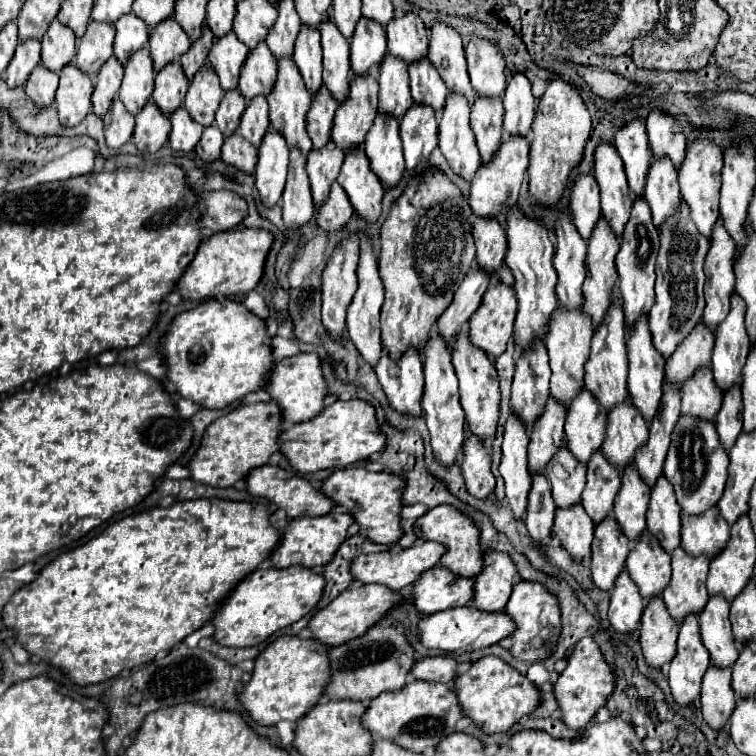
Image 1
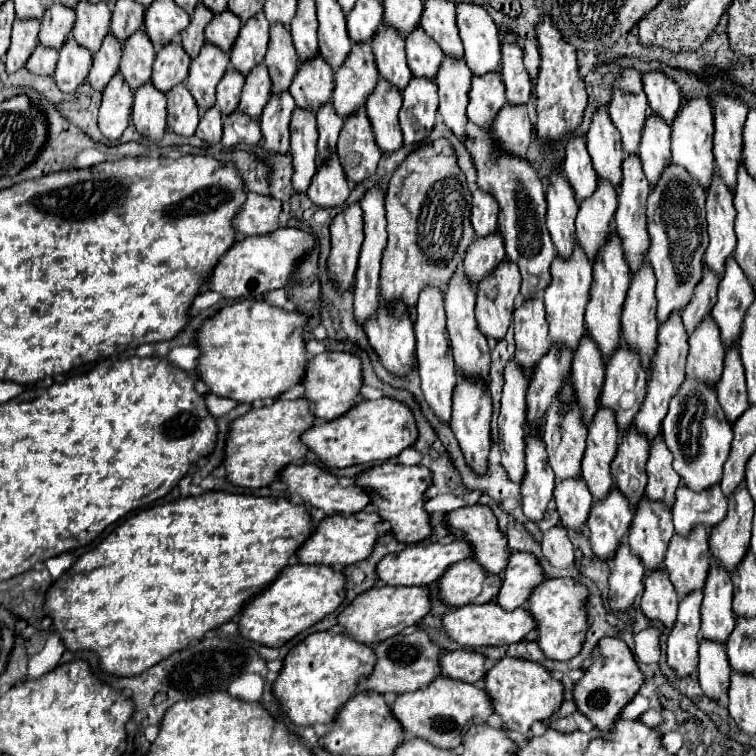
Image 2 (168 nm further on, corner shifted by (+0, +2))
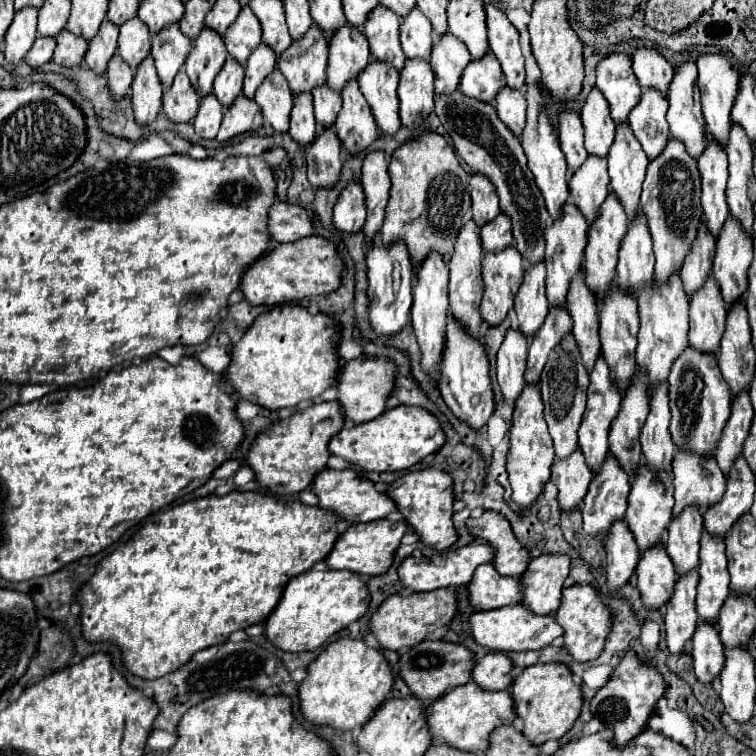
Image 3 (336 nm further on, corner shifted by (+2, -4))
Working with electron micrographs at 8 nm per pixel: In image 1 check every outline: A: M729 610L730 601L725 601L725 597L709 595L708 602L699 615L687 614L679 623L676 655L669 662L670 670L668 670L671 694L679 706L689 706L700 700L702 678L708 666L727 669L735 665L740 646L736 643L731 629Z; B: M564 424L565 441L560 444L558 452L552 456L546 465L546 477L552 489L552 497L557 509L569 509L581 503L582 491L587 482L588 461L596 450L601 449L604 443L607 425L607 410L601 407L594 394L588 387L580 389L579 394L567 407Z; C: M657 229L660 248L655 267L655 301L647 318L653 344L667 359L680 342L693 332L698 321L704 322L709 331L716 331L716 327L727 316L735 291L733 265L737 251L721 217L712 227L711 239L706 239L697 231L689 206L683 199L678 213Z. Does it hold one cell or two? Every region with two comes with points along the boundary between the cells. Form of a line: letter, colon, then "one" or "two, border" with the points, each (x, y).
A: two, border (697, 615), (701, 643), (708, 652), (711, 664)
B: two, border (564, 442), (569, 451), (585, 466)
C: two, border (711, 239), (702, 265), (704, 274), (704, 285), (702, 288), (704, 307), (701, 320)

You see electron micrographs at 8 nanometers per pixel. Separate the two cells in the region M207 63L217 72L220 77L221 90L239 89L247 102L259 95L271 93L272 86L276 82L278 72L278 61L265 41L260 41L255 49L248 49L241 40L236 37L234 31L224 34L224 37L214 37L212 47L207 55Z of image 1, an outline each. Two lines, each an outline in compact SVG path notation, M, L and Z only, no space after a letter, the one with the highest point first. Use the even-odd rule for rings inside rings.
M234 31L224 34L224 37L214 37L212 47L207 55L207 63L220 77L221 90L237 89L240 70L247 61L250 49L236 37Z
M260 41L255 49L250 49L247 61L244 61L237 89L247 102L259 95L268 95L276 82L277 72L277 59L266 42Z

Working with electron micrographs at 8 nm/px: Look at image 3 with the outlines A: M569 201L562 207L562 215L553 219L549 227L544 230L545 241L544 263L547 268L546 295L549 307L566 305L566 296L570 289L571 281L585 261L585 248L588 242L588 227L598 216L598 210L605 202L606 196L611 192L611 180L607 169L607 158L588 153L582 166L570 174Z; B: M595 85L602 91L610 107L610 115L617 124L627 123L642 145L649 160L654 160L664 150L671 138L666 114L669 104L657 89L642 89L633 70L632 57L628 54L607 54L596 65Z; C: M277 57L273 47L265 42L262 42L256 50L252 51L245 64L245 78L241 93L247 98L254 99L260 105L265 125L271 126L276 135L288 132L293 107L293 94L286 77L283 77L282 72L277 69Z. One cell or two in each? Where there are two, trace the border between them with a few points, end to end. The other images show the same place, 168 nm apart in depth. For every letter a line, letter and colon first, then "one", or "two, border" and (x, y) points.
A: two, border (568, 202), (572, 202), (579, 209), (588, 225)
B: two, border (643, 89), (637, 102), (626, 115), (627, 122)
C: two, border (276, 69), (256, 88), (253, 98)

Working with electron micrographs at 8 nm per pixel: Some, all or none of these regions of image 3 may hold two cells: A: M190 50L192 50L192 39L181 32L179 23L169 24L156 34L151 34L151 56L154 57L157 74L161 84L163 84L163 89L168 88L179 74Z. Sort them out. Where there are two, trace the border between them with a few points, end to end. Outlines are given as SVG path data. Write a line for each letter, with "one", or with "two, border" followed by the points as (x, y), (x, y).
A: one

